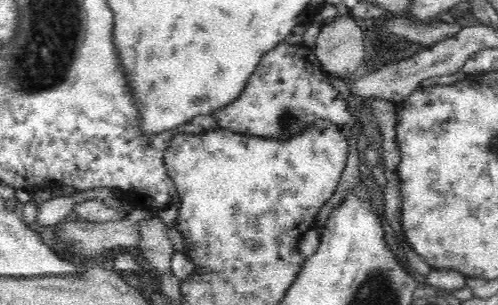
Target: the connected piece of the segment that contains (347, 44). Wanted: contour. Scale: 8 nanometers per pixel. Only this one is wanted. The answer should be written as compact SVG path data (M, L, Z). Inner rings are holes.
M337 16L333 22L321 26L313 52L319 59L323 71L349 82L353 79L357 68L363 64L363 56L365 56L363 39L363 30L354 19L351 19L350 16Z

